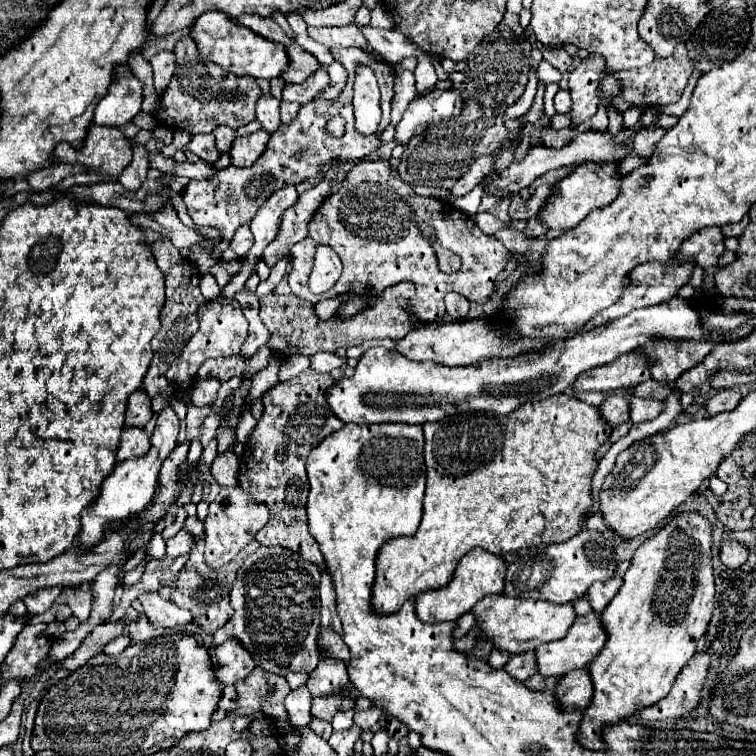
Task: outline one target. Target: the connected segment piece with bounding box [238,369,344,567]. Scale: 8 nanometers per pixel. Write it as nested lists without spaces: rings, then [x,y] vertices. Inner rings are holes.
[[[312,369],[292,377],[286,383],[278,383],[266,395],[262,395],[264,411],[244,445],[238,483],[242,483],[242,489],[250,493],[252,499],[266,503],[270,509],[270,521],[262,531],[258,531],[256,541],[268,547],[290,547],[304,559],[322,567],[324,559],[316,539],[308,531],[306,519],[306,457],[316,445],[320,445],[322,439],[338,431],[344,423],[330,411],[326,403],[326,391],[336,381],[330,375],[310,375],[310,371]]]

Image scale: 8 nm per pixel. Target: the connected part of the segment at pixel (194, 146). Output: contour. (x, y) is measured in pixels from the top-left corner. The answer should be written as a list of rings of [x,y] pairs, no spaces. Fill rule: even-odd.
[[[194,135],[192,141],[182,151],[192,151],[208,163],[216,163],[220,159],[220,151],[214,143],[214,135]]]

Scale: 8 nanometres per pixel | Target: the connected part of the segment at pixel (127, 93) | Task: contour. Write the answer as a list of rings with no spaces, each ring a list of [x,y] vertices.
[[[122,67],[122,73],[118,73],[116,81],[108,89],[108,95],[96,105],[94,123],[112,127],[130,123],[142,109],[142,87],[144,83],[138,81],[126,67]]]

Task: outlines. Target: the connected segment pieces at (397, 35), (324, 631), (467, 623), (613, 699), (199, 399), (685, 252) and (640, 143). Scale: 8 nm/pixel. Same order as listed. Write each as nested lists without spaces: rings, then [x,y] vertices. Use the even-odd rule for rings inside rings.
[[[360,27],[372,51],[382,53],[388,63],[400,63],[406,57],[418,57],[422,51],[410,43],[400,31],[396,29],[374,29],[374,27]]]
[[[320,627],[320,635],[316,639],[316,645],[318,645],[318,651],[324,655],[324,657],[330,657],[330,659],[340,659],[344,663],[350,661],[350,655],[348,655],[348,647],[342,643],[340,635],[330,629],[330,627]]]
[[[472,612],[464,614],[458,621],[456,621],[456,627],[453,631],[453,638],[459,639],[463,637],[467,632],[476,626],[476,618]]]
[[[682,513],[668,521],[652,539],[646,539],[632,557],[632,567],[624,575],[618,595],[610,601],[600,621],[606,631],[606,645],[602,653],[588,665],[594,695],[582,713],[580,729],[576,733],[582,747],[592,751],[606,749],[602,729],[632,717],[636,711],[650,707],[664,699],[676,675],[696,653],[700,637],[706,633],[714,609],[714,573],[712,573],[712,527],[700,513]]]
[[[196,379],[194,387],[190,391],[190,403],[196,405],[196,407],[214,405],[218,387],[220,387],[218,379]]]
[[[704,227],[702,231],[696,231],[682,243],[678,249],[678,259],[682,263],[692,261],[694,265],[700,265],[702,269],[714,267],[718,257],[724,253],[724,237],[718,227]]]
[[[652,125],[652,127],[644,129],[644,131],[636,131],[636,141],[634,141],[636,153],[644,155],[644,157],[648,157],[650,153],[654,153],[654,147],[662,139],[664,133],[666,133],[666,129],[658,127],[658,125]]]

